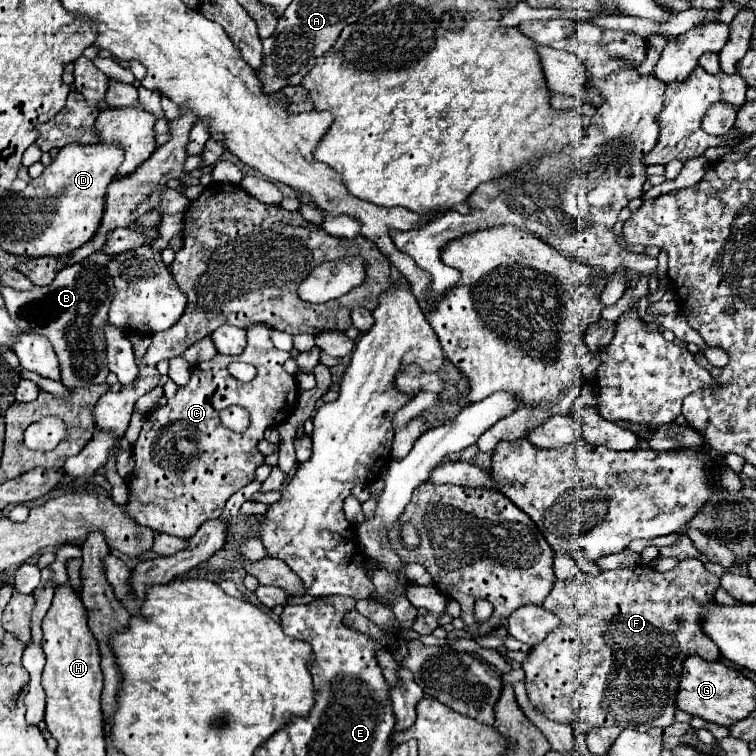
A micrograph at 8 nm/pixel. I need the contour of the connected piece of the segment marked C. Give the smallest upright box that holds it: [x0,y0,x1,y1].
[127,324,299,540]

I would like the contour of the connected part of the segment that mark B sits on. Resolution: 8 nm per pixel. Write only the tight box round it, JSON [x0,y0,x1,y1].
[1,262,115,388]

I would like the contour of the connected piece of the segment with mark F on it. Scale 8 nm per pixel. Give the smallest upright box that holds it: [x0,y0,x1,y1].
[521,558,721,734]

